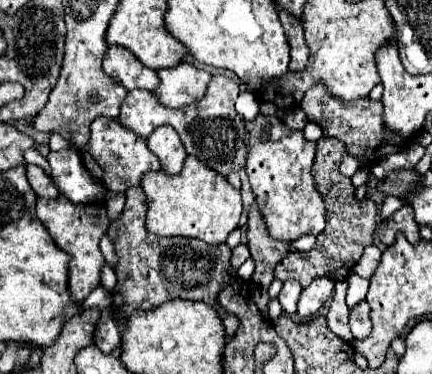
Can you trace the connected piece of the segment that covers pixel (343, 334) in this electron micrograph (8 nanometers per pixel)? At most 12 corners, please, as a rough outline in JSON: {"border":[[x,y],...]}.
{"border":[[347,280],[335,283],[327,324],[345,342],[353,342],[346,304]]}

